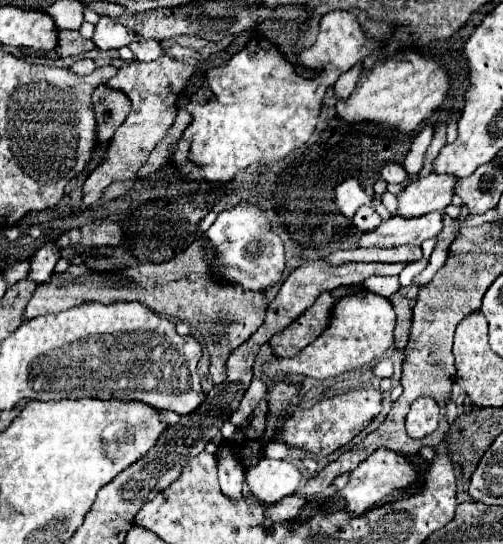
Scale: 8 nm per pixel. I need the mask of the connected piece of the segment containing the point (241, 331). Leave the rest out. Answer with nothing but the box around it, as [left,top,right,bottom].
[24,240,268,384]

